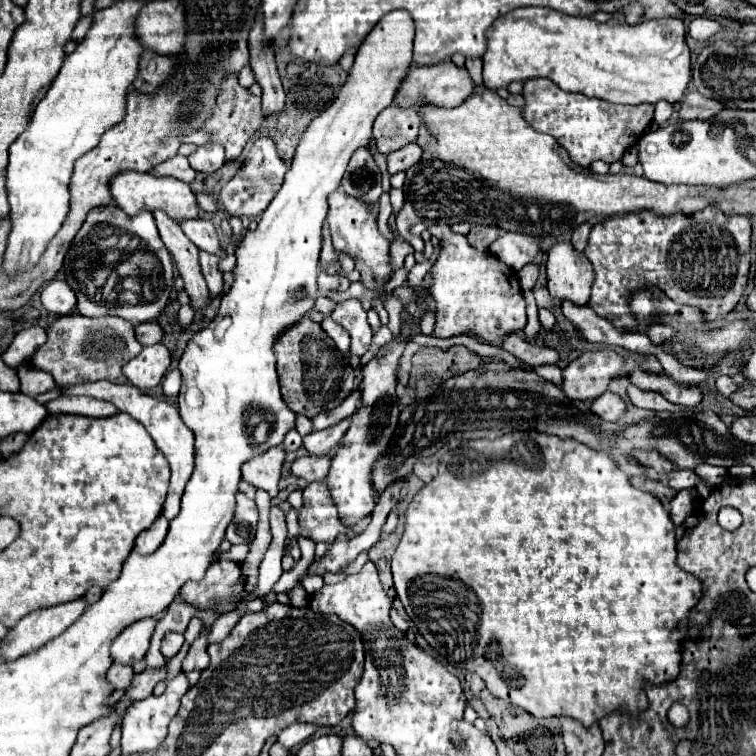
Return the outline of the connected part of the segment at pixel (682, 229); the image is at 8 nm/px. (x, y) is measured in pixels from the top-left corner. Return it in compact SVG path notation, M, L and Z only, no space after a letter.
M712 206L692 216L676 214L664 218L648 214L646 210L612 216L592 228L584 256L594 266L594 284L588 306L620 330L634 328L634 318L628 310L628 296L632 290L644 286L656 286L674 302L696 306L704 310L708 320L718 320L738 304L746 290L750 268L750 220L748 216L724 216L720 210L712 210Z

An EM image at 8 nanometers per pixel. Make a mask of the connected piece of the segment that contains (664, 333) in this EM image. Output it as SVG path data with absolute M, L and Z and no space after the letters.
M654 324L654 326L650 328L648 336L650 336L650 340L652 340L654 344L660 344L660 342L664 342L664 340L670 340L670 336L674 336L674 334L672 334L670 328L664 328L664 326Z

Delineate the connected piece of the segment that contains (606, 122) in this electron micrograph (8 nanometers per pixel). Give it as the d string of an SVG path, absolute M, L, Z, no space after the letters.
M546 78L528 80L524 84L524 98L526 106L522 114L528 124L538 132L554 136L578 166L590 166L596 160L618 160L632 144L638 142L638 136L652 124L654 116L652 104L612 104L608 100L590 98L580 92L564 92Z

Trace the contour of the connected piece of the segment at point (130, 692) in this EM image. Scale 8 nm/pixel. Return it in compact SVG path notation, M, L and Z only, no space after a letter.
M166 666L160 670L144 670L142 674L134 674L132 684L126 688L124 696L130 700L142 700L148 698L156 686L156 682L160 682L166 676Z

